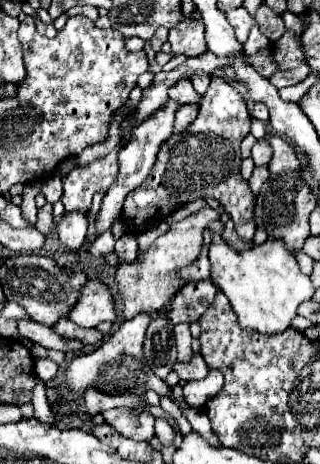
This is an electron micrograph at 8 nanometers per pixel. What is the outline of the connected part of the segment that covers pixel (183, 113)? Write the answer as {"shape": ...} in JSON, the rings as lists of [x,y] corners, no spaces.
{"shape":[[[186,104],[178,110],[176,122],[174,122],[174,132],[184,132],[188,128],[188,124],[198,116],[198,104]]]}

